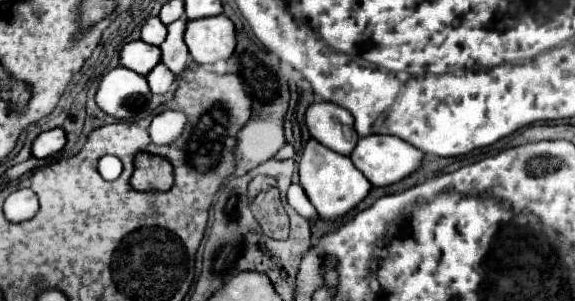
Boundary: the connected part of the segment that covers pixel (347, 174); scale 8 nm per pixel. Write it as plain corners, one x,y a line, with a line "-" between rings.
314,138
308,140
302,152
300,160
300,186
304,188
306,196
310,198
312,206
318,210
318,214
328,220
336,222
338,218
346,216
350,210
354,210
370,192
372,184
368,178
352,164
350,158
332,152
330,148
318,144

